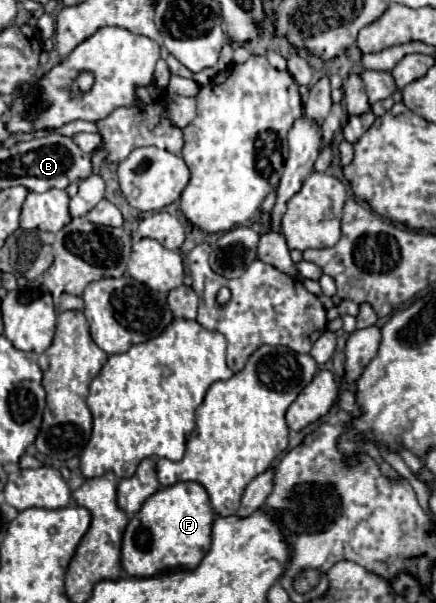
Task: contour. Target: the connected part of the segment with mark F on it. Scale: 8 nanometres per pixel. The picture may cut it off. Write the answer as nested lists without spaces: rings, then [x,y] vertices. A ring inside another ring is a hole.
[[[178,482],[154,492],[130,518],[122,538],[122,568],[130,576],[148,578],[164,570],[196,568],[210,548],[214,512],[198,482]]]

